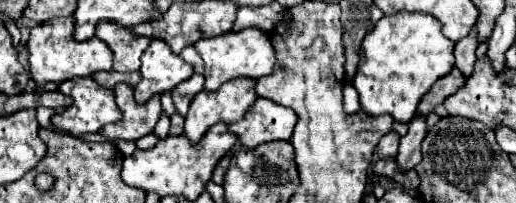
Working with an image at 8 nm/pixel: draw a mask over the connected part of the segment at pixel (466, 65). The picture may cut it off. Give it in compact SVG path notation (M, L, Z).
M473 28L467 38L459 40L459 42L455 44L455 66L459 68L459 72L461 72L465 78L469 78L471 72L473 72L475 50L477 50L477 44L475 44L475 28Z

